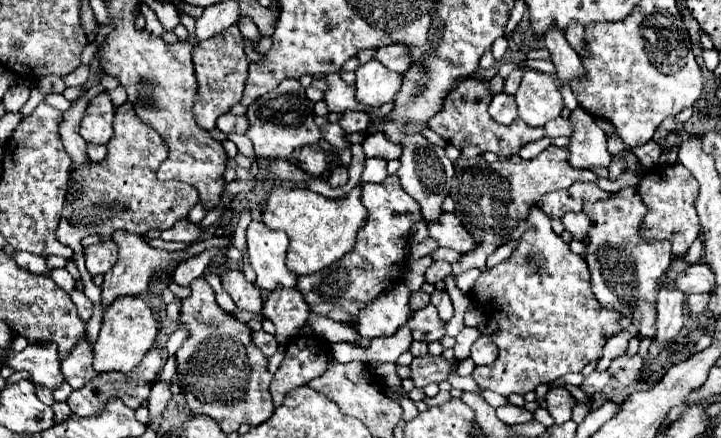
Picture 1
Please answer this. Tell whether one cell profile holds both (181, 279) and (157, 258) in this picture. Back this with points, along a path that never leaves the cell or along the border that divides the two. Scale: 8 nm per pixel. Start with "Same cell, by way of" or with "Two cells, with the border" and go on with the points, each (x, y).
Two cells, with the border (171, 276), (174, 274), (177, 266), (186, 262), (191, 256), (199, 255), (213, 248), (228, 248)

